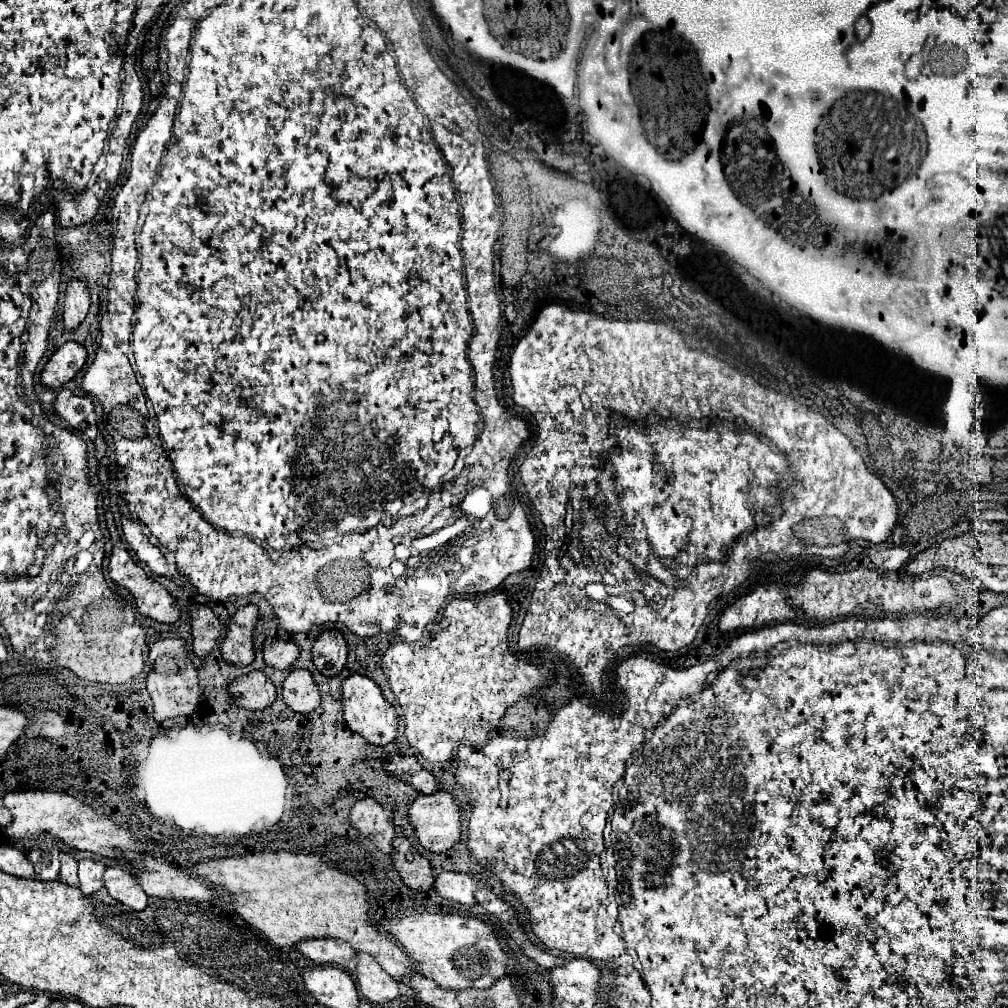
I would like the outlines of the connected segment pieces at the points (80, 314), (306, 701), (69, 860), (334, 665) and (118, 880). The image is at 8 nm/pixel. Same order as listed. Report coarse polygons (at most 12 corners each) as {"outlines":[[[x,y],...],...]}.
{"outlines":[[[71,280],[65,290],[65,328],[77,328],[89,310],[89,288]],[[291,670],[283,682],[285,704],[301,714],[321,704],[309,670]],[[61,852],[59,878],[77,886],[77,858]],[[339,630],[323,632],[313,662],[323,676],[337,676],[347,662]],[[107,866],[109,896],[133,910],[147,906],[147,894],[131,872]]]}

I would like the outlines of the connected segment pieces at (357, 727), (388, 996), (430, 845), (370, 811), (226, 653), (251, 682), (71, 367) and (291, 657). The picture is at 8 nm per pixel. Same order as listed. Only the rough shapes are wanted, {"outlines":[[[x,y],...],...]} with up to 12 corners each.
{"outlines":[[[375,680],[343,682],[343,714],[367,742],[385,746],[399,716]],[[357,954],[357,988],[371,1004],[397,1000],[395,980],[369,956]],[[451,792],[419,794],[409,822],[425,850],[459,844],[461,808]],[[375,798],[351,808],[351,824],[393,852],[395,824]],[[247,604],[229,618],[221,656],[247,666],[255,658],[259,608]],[[261,670],[235,678],[229,692],[247,710],[275,702],[275,686]],[[65,342],[47,362],[41,382],[61,388],[85,364],[87,350]],[[267,638],[263,658],[269,666],[285,670],[299,646],[291,640]]]}

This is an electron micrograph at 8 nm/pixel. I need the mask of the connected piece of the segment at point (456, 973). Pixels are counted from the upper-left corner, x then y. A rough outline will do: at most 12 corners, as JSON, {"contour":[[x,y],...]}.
{"contour":[[459,914],[383,918],[441,988],[507,974],[491,928]]}

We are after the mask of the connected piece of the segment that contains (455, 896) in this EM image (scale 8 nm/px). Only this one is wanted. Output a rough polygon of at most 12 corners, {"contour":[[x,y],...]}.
{"contour":[[439,872],[435,890],[449,900],[475,906],[477,884],[459,872]]}

